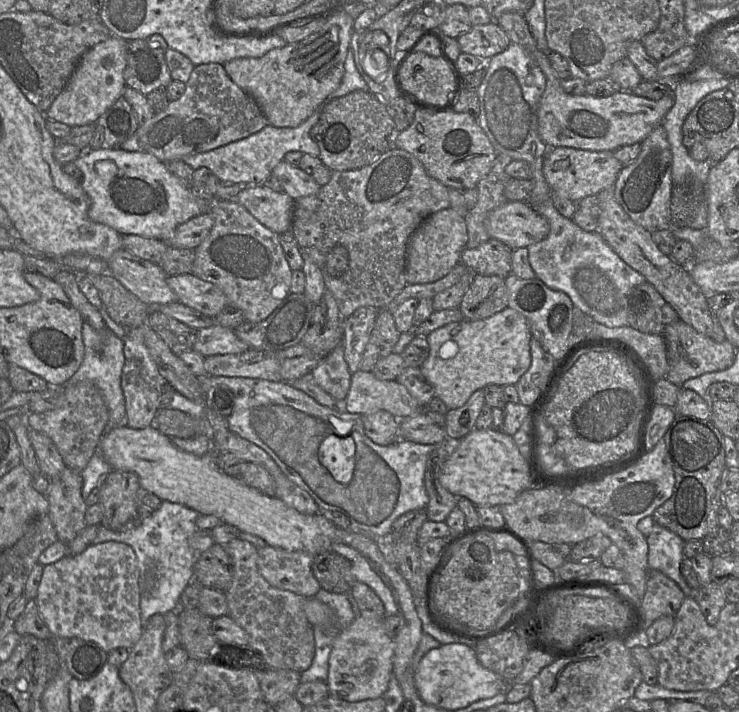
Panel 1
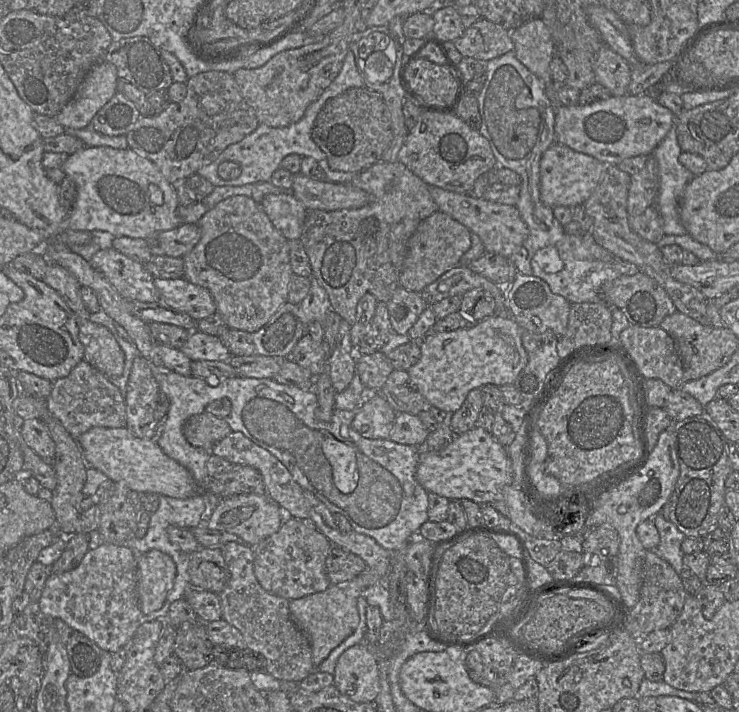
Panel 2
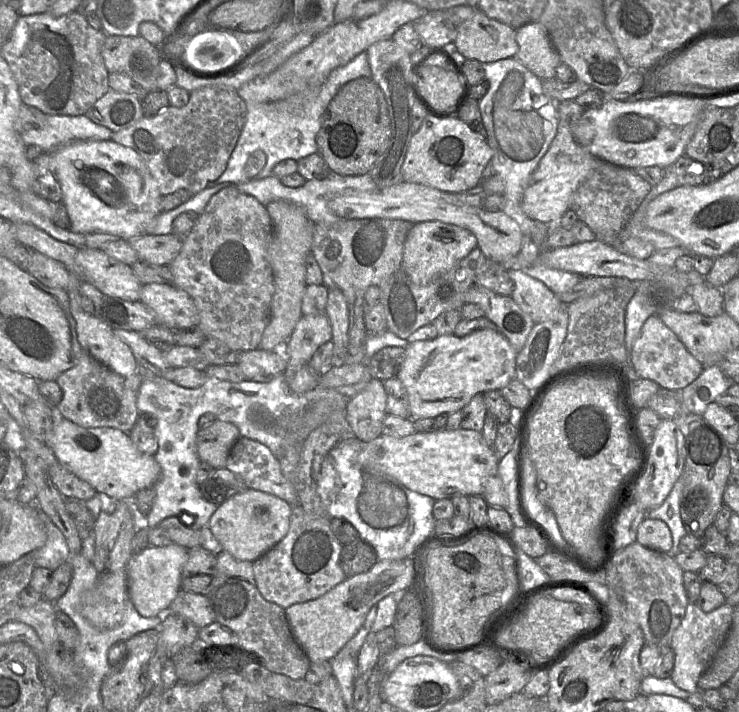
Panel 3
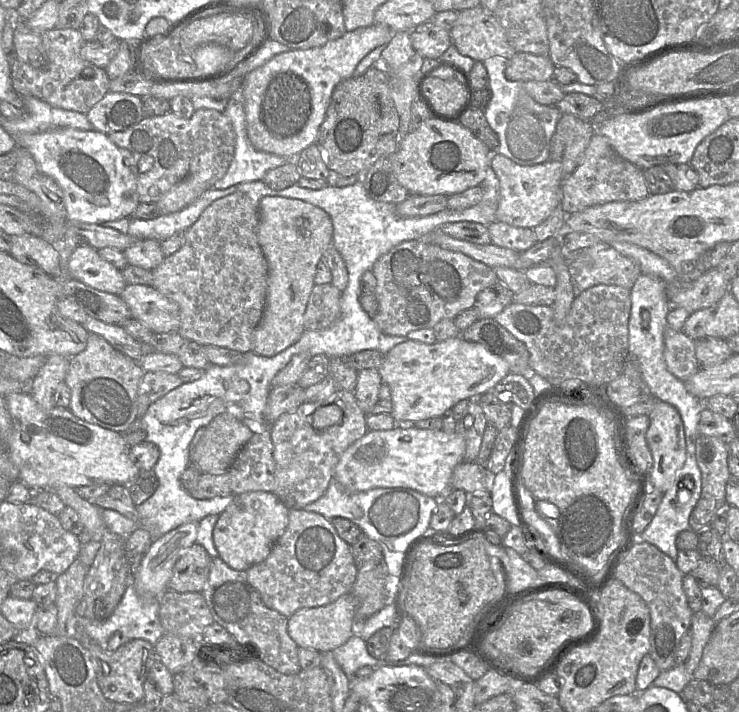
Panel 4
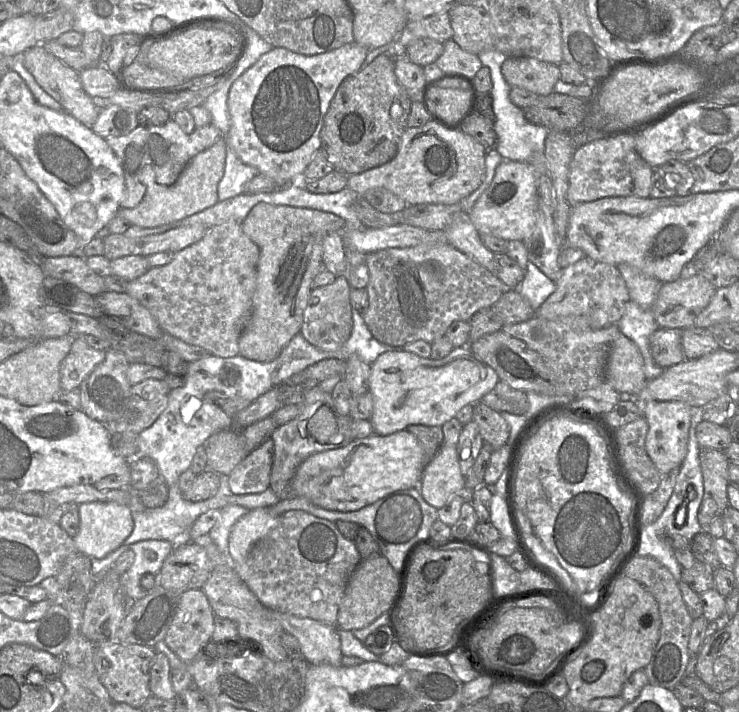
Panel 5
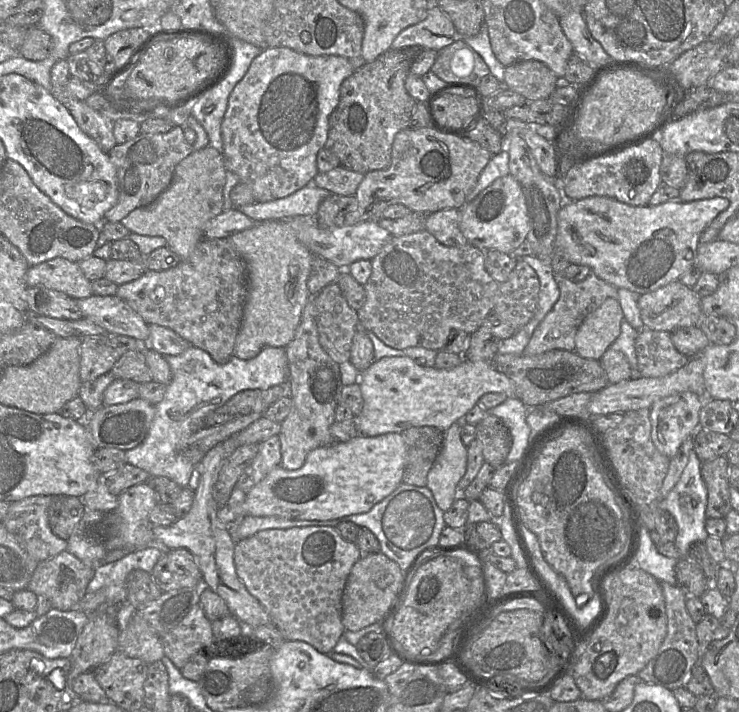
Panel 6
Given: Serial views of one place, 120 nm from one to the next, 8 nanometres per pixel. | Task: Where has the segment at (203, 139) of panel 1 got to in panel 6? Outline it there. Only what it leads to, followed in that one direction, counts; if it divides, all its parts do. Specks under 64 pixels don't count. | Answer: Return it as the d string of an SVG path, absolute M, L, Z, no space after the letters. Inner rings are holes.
M174 126L169 132L145 134L116 144L109 152L117 171L118 199L106 214L104 221L121 222L136 208L151 204L170 185L176 165L193 152L193 145L185 140L183 130Z

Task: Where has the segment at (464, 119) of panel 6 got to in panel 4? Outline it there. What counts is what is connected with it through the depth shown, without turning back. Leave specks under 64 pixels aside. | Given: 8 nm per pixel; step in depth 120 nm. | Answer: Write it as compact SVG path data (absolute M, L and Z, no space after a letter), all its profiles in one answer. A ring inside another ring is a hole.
M441 77L427 79L423 92L438 112L447 115L460 111L468 99L468 90L460 82Z

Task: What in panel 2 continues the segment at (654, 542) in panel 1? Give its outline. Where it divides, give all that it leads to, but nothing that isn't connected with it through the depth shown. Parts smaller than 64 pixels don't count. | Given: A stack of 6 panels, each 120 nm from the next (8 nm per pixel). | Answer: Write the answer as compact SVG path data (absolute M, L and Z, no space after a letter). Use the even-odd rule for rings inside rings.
M657 513L654 516L653 522L656 528L658 529L660 541L655 549L648 551L654 551L659 557L666 560L680 575L683 568L683 556L684 556L681 545L683 540L686 538L686 535L683 534L681 531L679 531L678 528L672 522L666 520L661 513Z

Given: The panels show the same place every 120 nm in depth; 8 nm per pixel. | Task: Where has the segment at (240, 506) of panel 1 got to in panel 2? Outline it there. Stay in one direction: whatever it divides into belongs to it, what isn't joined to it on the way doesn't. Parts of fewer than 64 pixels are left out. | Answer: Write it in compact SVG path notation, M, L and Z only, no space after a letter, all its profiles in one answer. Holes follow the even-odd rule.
M94 427L82 434L77 441L87 467L101 471L109 480L136 493L186 499L201 491L191 473L168 457L153 439L138 438L126 427Z

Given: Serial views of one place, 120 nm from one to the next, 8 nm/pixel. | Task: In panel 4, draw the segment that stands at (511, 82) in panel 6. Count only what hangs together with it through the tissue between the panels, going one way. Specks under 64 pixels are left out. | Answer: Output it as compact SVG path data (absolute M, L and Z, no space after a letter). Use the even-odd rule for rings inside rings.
M516 53L507 61L505 76L510 81L548 81L554 78L555 65L549 56Z

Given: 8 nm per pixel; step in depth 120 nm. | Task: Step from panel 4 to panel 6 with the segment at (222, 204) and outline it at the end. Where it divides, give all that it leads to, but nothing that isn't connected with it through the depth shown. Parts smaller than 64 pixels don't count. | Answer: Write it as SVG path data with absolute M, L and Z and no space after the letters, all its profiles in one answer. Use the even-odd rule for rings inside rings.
M230 238L202 239L190 258L164 271L146 270L139 278L118 286L116 296L124 300L148 324L172 329L191 345L208 352L219 363L234 355L234 344L240 330L248 294L247 270Z

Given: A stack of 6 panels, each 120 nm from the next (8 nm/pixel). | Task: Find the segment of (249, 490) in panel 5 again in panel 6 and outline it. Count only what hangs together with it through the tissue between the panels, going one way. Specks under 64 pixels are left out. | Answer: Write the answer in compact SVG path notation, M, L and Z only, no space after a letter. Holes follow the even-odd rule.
M278 434L258 444L259 450L252 463L243 471L235 488L247 494L256 484L281 463L281 443Z

